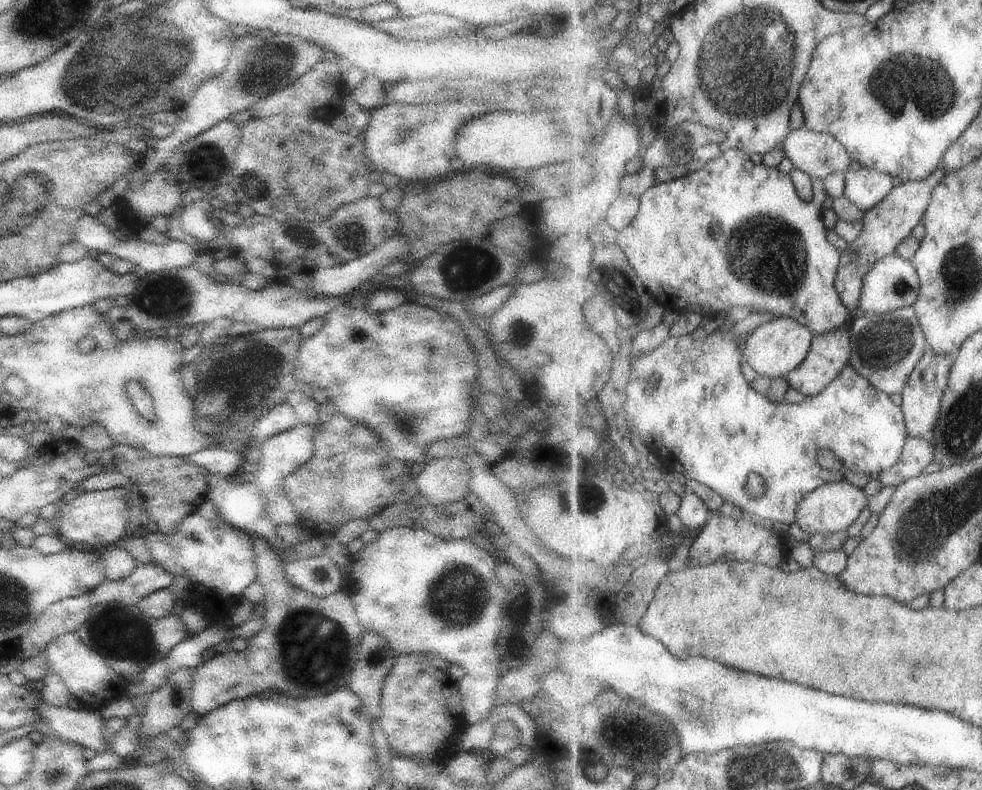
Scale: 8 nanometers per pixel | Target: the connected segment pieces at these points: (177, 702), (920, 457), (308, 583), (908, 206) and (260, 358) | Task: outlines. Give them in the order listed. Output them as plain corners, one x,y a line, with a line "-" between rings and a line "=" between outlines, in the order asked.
179,668
175,670
166,684
163,684
156,692
149,696
145,705
145,716
139,722
137,730
143,730
145,734
166,734
166,732
173,728
178,727
183,717
192,712
190,704
190,689
191,689
191,672
195,668
=
907,438
902,459
884,472
878,479
885,487
899,487
912,477
923,473
935,460
935,446
930,438
=
324,554
309,559
287,561
287,580
314,596
329,596
341,589
339,568
=
940,163
935,172
924,180
902,181
899,186
895,186
894,191
891,192
890,196
887,196
886,200
866,212
862,219
863,232
856,240
847,244
846,249
842,250
842,263
835,280
835,288
838,289
843,304
846,304
852,313
857,314
858,312
859,300
862,299
863,278
867,272
885,256
894,255
899,249
899,244
904,243
922,225
935,188
942,184
948,174
947,166
=
276,327
269,329
259,329
249,336
232,338
224,335
217,338
213,344
203,345
199,354
199,370
197,370
197,360
183,365
180,372
180,380
183,391
191,398
193,409
195,410
194,422
197,432
209,434
215,438
218,447
227,451
236,451
243,455
247,448
252,446
252,430
255,422
261,416
277,404
284,403
287,394
295,388
296,380
293,370
295,370
295,358
301,338
299,330
294,327

